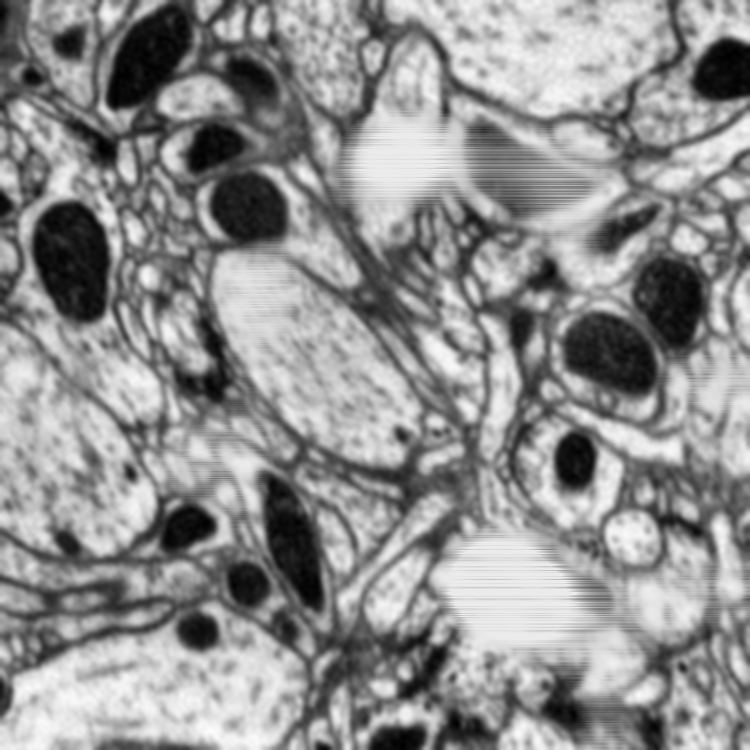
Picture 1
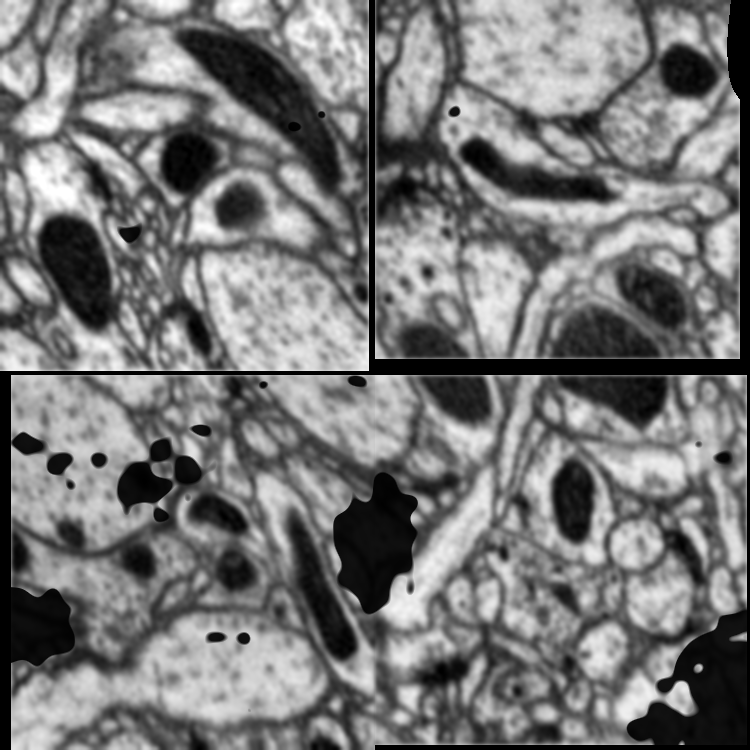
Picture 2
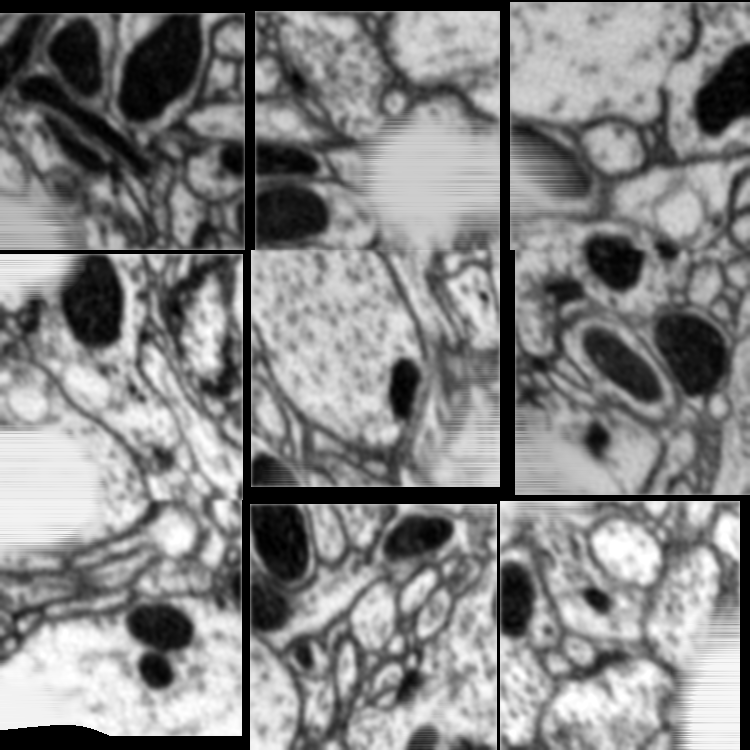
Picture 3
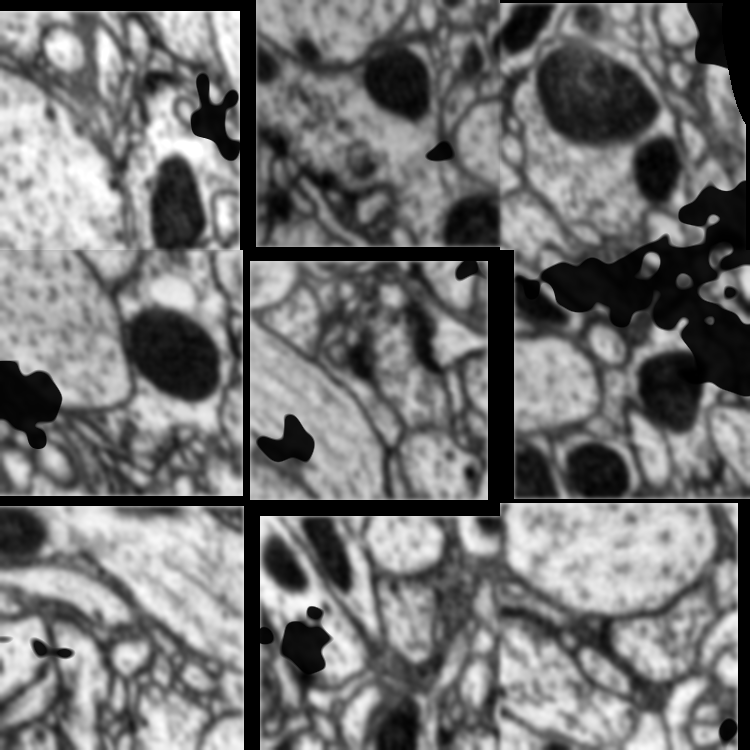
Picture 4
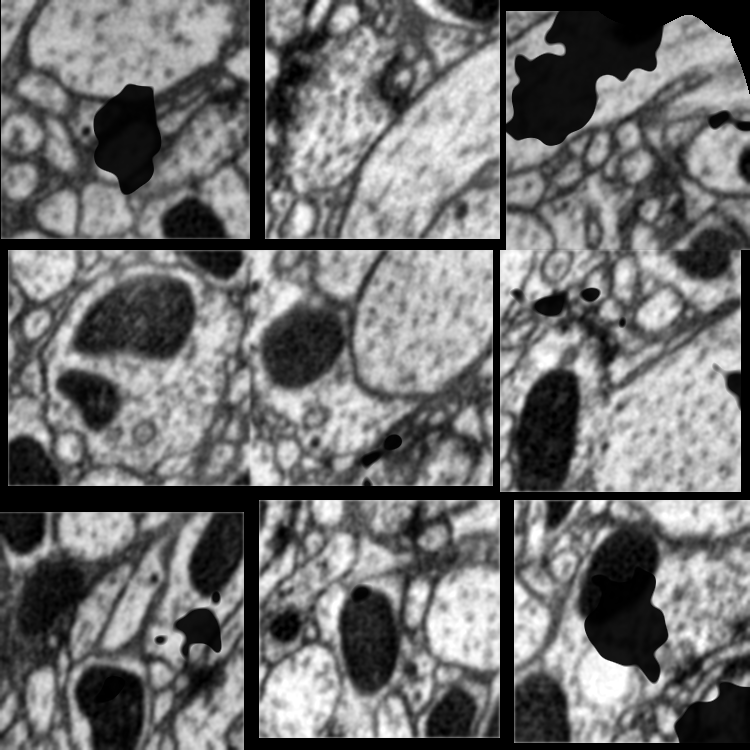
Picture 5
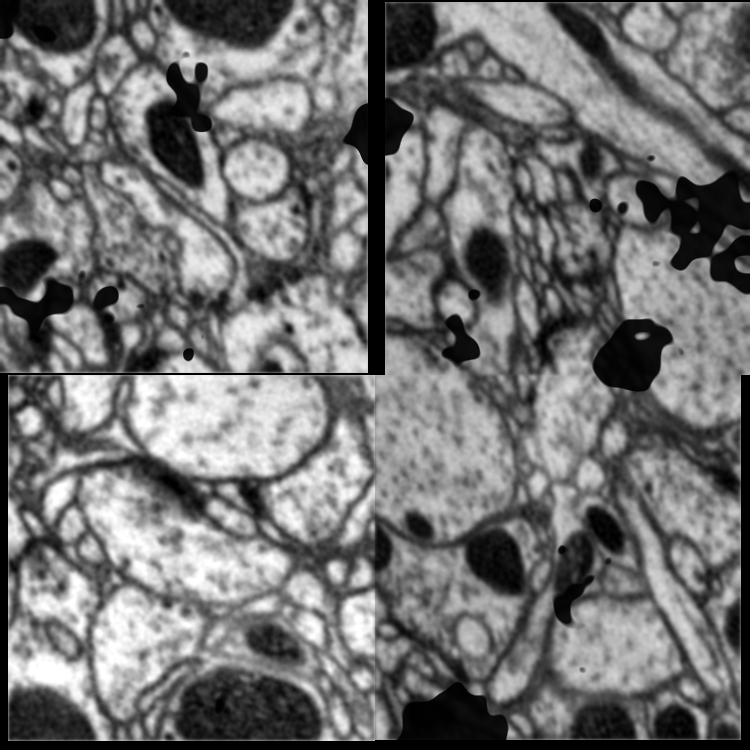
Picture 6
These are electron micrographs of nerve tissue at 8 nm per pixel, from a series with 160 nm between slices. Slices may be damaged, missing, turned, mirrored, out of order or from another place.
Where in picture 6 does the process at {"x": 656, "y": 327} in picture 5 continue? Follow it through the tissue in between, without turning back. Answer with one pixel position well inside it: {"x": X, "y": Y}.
{"x": 455, "y": 303}

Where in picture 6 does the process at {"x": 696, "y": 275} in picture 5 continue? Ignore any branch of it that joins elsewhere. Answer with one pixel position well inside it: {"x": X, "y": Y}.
{"x": 401, "y": 289}

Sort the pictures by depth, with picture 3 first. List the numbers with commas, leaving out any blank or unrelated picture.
3, 1, 2, 6, 4, 5

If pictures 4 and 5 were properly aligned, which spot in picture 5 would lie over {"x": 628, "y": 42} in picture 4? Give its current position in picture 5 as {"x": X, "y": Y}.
{"x": 96, "y": 283}

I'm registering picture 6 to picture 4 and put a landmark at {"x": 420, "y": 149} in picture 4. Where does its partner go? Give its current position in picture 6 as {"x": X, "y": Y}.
{"x": 529, "y": 635}

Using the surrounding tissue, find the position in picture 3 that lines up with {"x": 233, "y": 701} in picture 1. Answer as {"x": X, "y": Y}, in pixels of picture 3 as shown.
{"x": 227, "y": 696}

